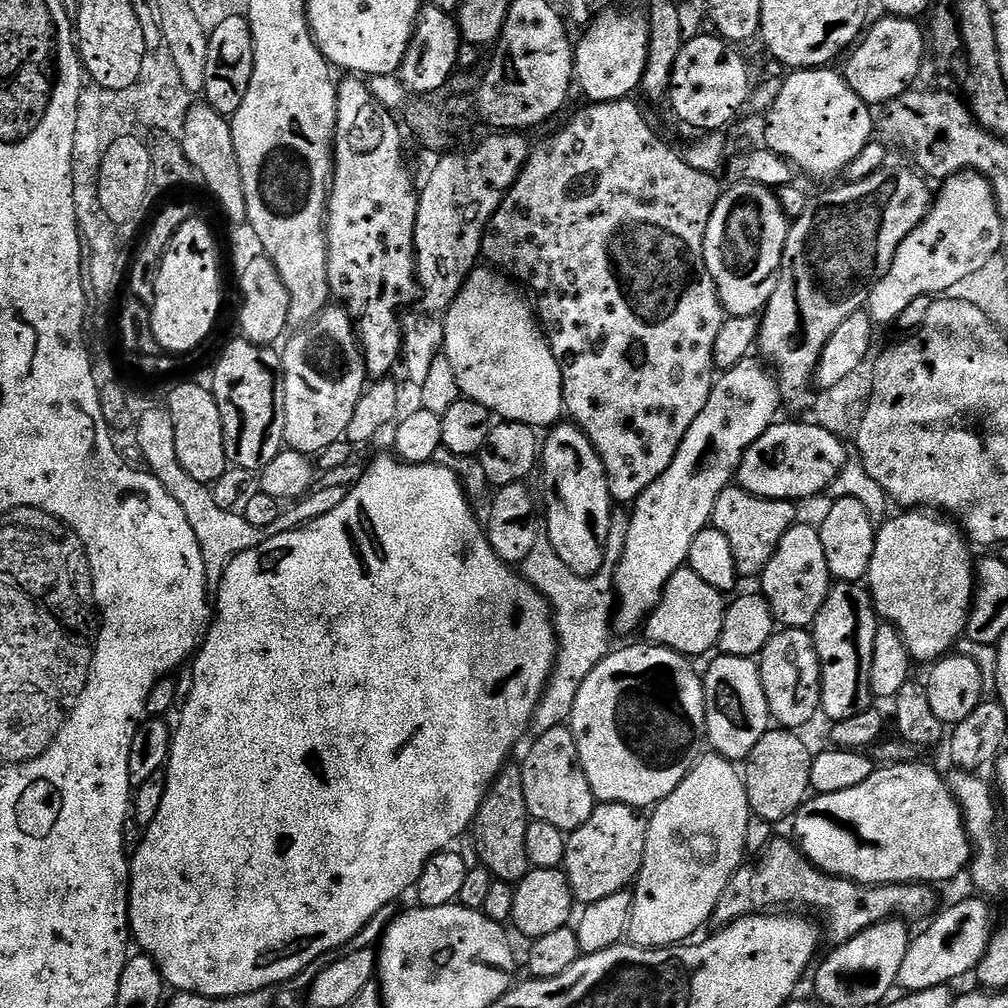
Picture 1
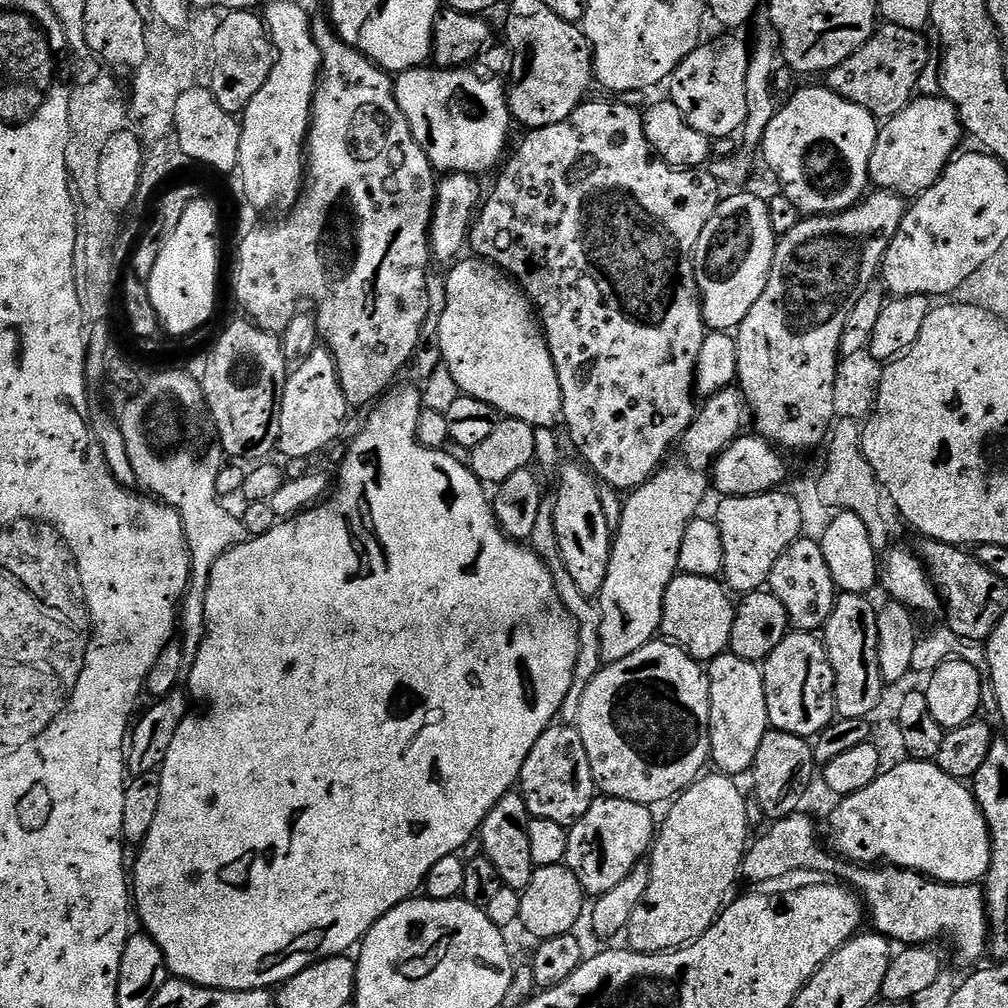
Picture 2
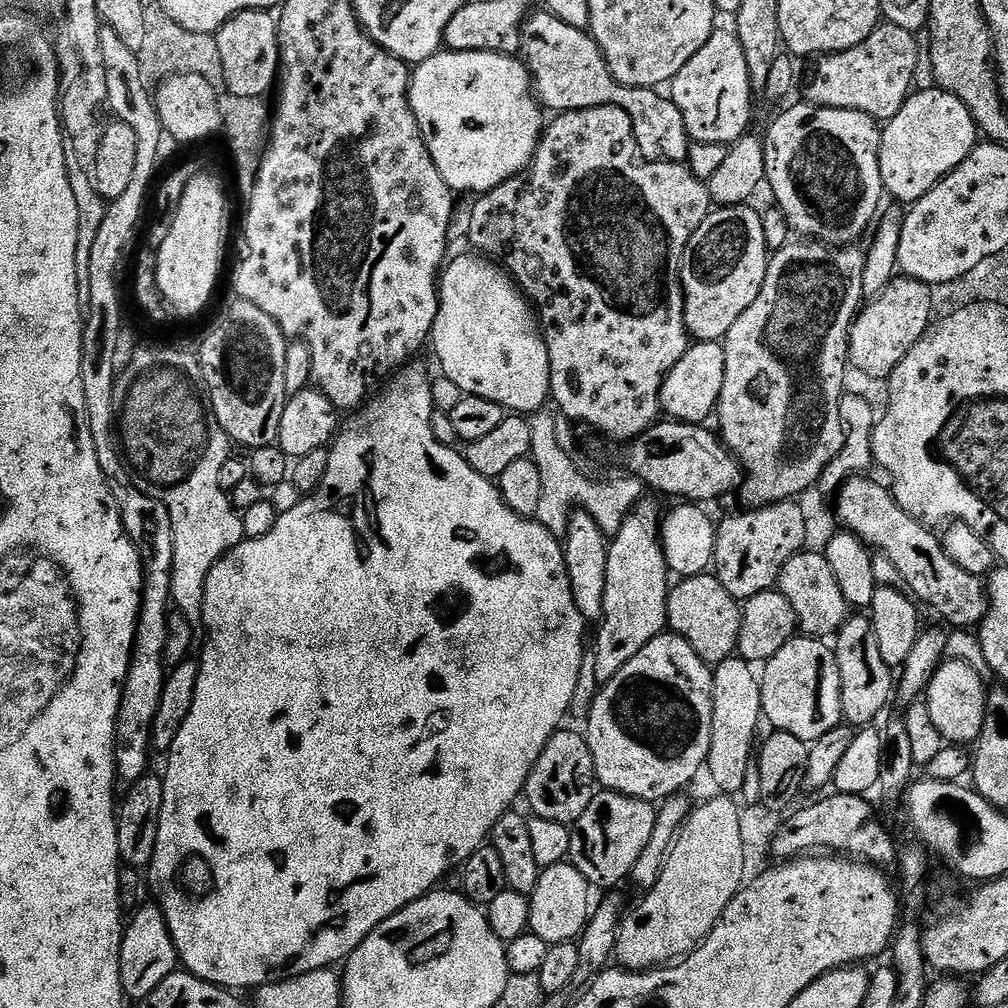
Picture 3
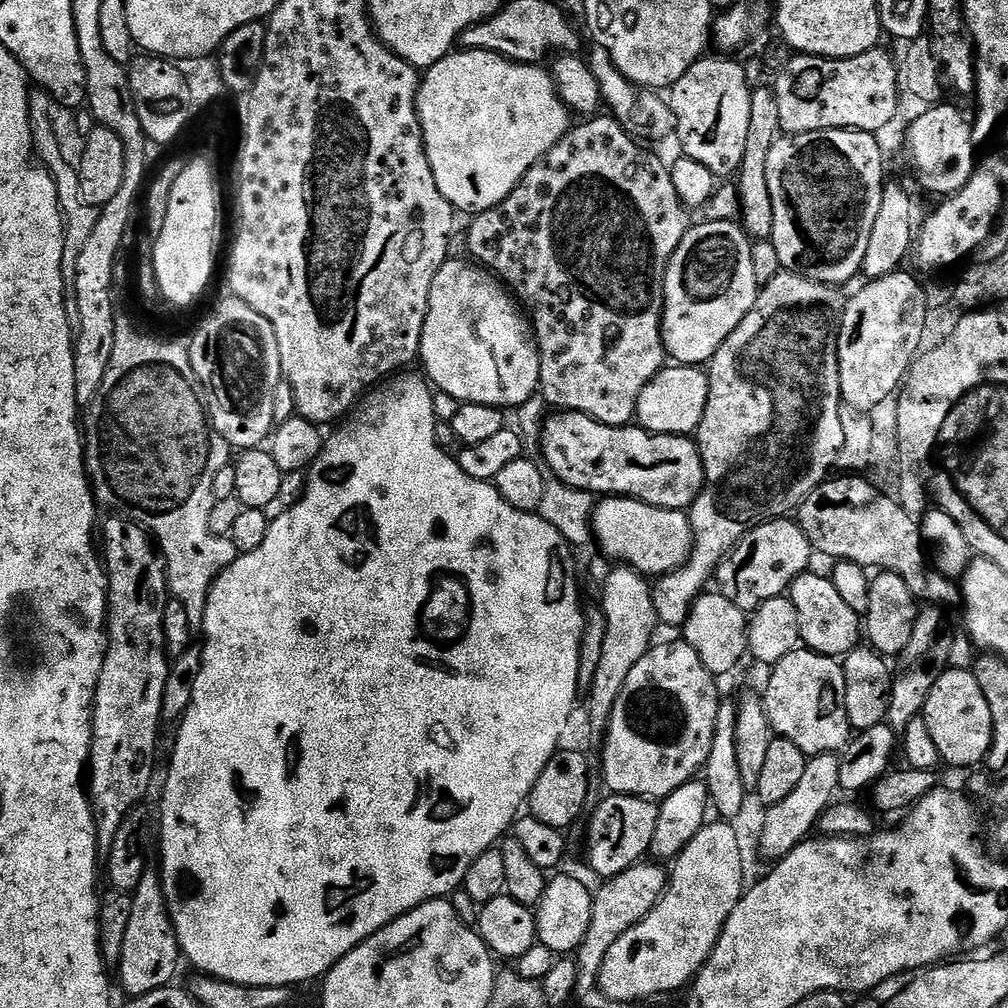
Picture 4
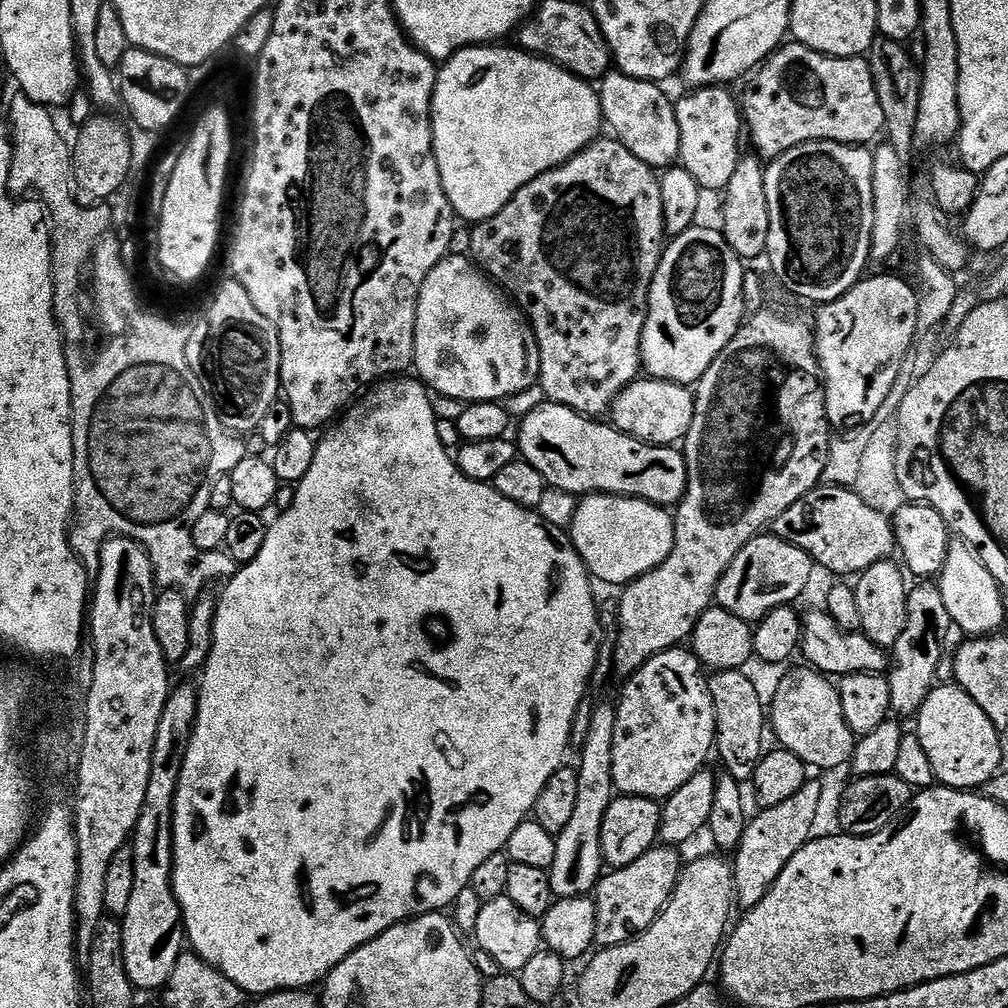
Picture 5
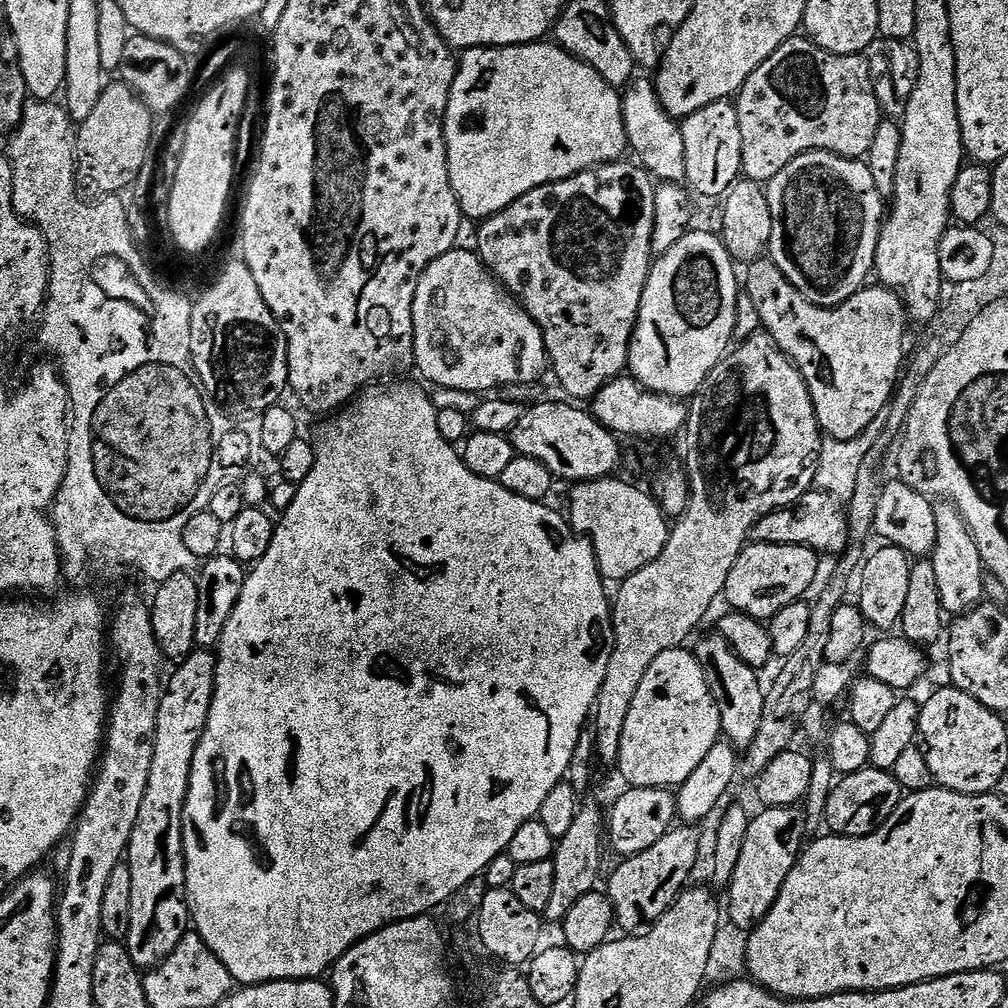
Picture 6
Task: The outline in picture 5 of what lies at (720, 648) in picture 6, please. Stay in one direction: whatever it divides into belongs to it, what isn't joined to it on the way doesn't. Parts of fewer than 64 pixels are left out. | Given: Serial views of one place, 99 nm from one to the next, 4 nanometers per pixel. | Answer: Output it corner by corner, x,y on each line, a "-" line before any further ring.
713,671
709,679
710,692
716,703
716,743
715,751
720,752
720,760
725,764
727,775
741,782
751,781
756,774
756,765
766,751
766,700
760,697
756,684
747,676
747,671

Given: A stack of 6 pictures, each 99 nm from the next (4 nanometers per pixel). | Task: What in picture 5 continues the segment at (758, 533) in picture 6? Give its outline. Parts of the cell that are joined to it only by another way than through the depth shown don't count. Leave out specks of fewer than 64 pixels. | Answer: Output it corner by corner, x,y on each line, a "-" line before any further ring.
834,485
812,488
780,514
770,528
773,535
798,546
815,563
842,578
859,575
878,561
893,557
897,549
891,517
868,506
854,489

